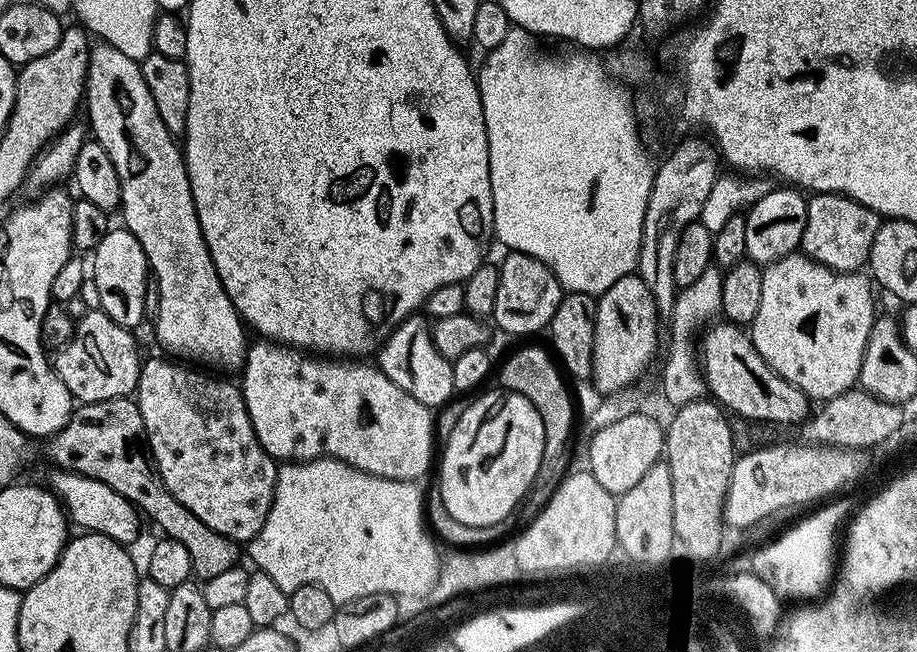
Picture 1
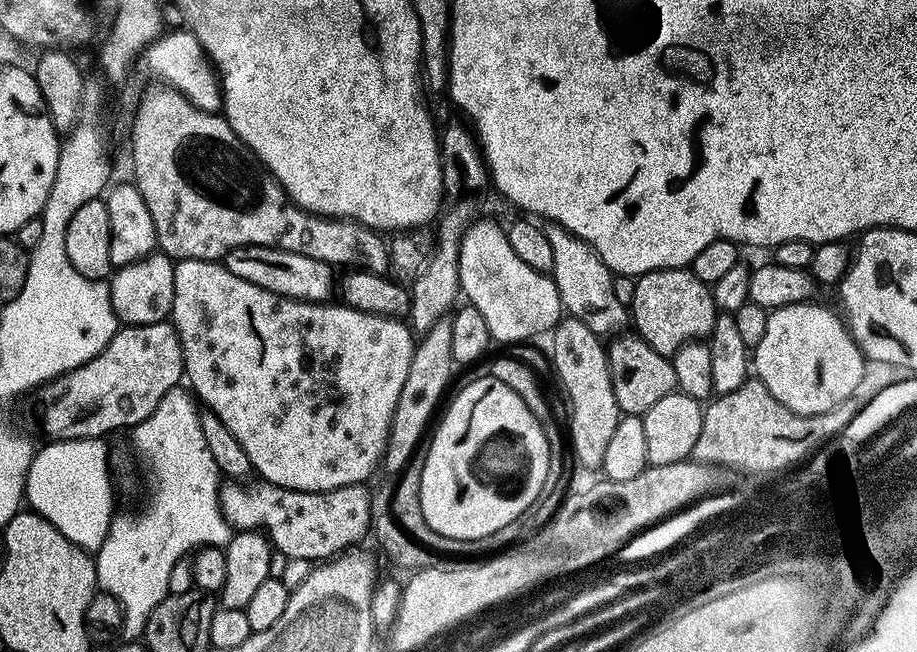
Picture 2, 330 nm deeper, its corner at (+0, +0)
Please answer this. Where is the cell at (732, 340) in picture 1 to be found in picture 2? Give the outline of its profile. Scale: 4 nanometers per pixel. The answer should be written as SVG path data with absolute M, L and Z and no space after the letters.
M660 268L656 272L648 272L639 277L634 286L634 298L630 305L630 320L636 323L635 331L654 351L665 358L676 355L681 346L689 342L699 341L712 335L712 327L716 324L718 305L713 289L703 284L688 268Z

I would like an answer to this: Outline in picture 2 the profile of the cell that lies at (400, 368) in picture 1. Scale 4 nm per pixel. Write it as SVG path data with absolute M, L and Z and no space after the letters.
M236 248L229 252L226 257L226 267L228 271L233 272L238 278L250 282L254 286L264 288L268 292L273 292L279 296L290 296L294 300L306 300L309 302L324 302L329 299L328 291L332 288L333 269L326 262L306 258L297 252L287 252L281 248Z

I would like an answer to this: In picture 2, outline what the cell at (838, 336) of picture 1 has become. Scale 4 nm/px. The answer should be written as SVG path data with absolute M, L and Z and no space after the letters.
M816 302L771 309L766 334L751 353L755 379L762 381L782 406L799 416L820 416L841 407L864 380L865 353L852 339L845 321L836 316L828 308L819 308Z

